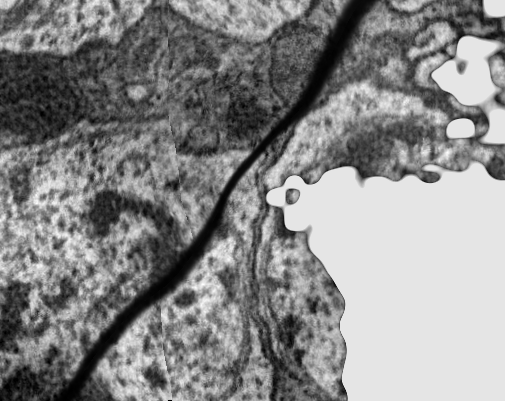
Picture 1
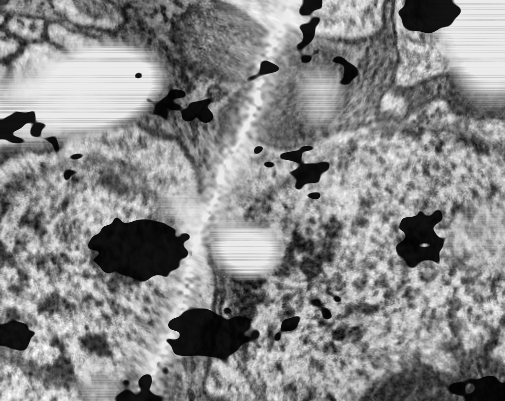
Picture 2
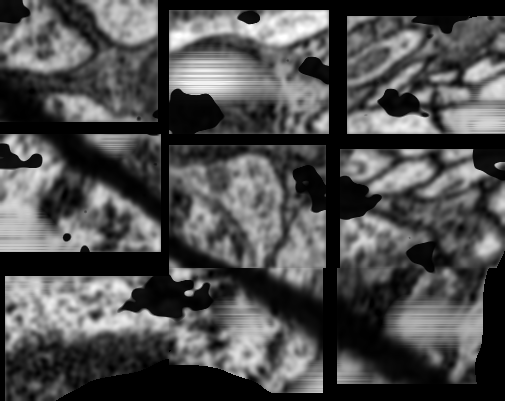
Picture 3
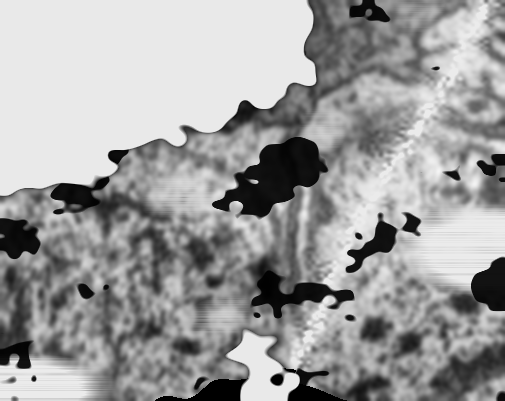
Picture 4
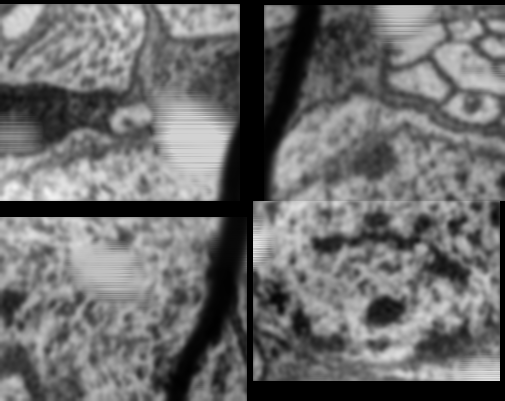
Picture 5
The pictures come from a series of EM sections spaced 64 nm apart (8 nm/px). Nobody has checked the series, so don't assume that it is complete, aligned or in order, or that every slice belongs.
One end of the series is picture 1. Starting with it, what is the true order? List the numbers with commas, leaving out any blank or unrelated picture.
1, 4, 5, 2, 3

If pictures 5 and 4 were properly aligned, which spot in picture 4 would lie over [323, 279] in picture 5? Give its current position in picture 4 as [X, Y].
[361, 315]

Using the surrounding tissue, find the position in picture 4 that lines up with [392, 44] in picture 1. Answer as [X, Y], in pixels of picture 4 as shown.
[414, 28]

